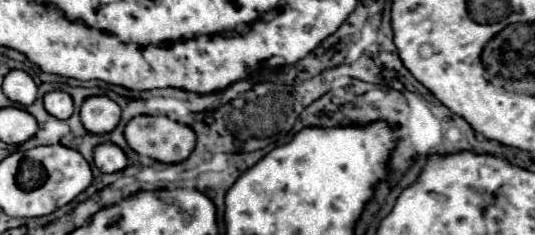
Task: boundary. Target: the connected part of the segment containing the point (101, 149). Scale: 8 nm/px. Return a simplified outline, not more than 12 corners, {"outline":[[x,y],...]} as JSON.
{"outline":[[99,144],[93,150],[101,172],[117,172],[127,158],[117,144]]}

